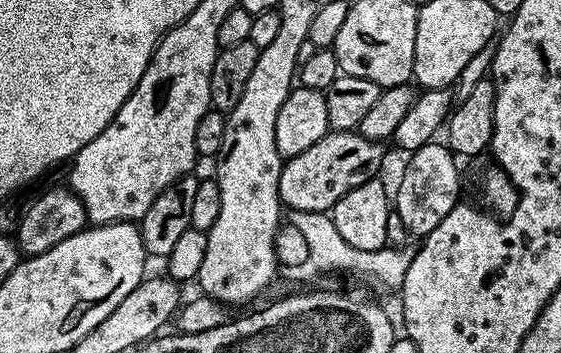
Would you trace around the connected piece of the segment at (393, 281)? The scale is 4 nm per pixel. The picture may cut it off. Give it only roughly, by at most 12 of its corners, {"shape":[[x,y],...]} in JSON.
{"shape":[[326,212],[287,219],[304,236],[308,264],[401,289],[417,247],[357,249]]}

